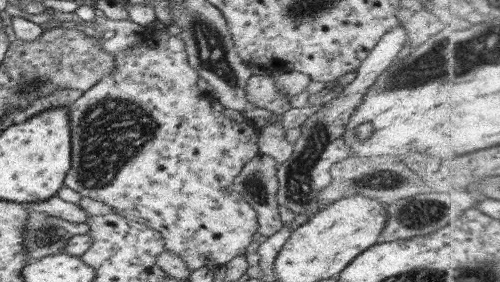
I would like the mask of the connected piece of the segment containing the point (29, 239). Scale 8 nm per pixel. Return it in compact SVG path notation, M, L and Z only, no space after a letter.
M30 210L21 233L26 259L28 262L34 262L48 255L63 253L63 247L69 237L86 234L87 231L84 222L71 222L41 211Z

